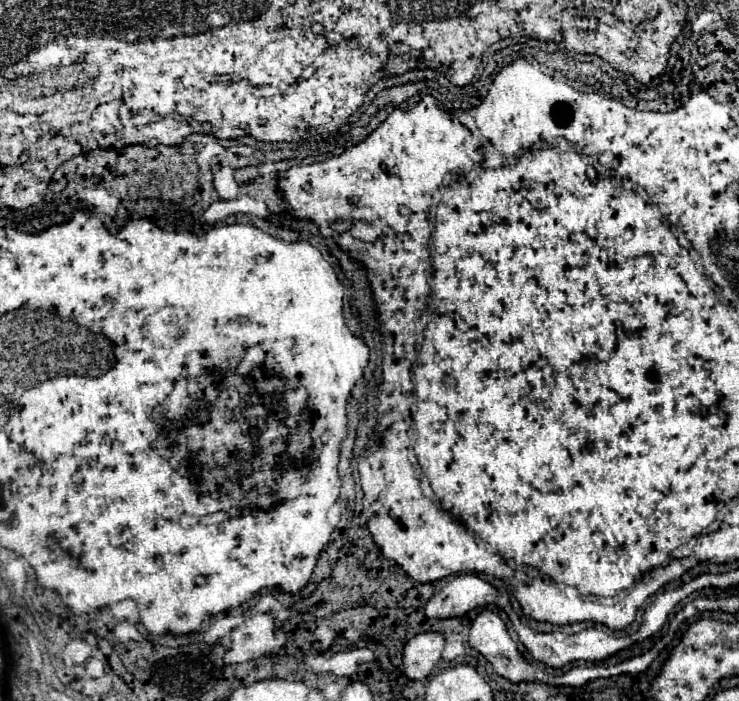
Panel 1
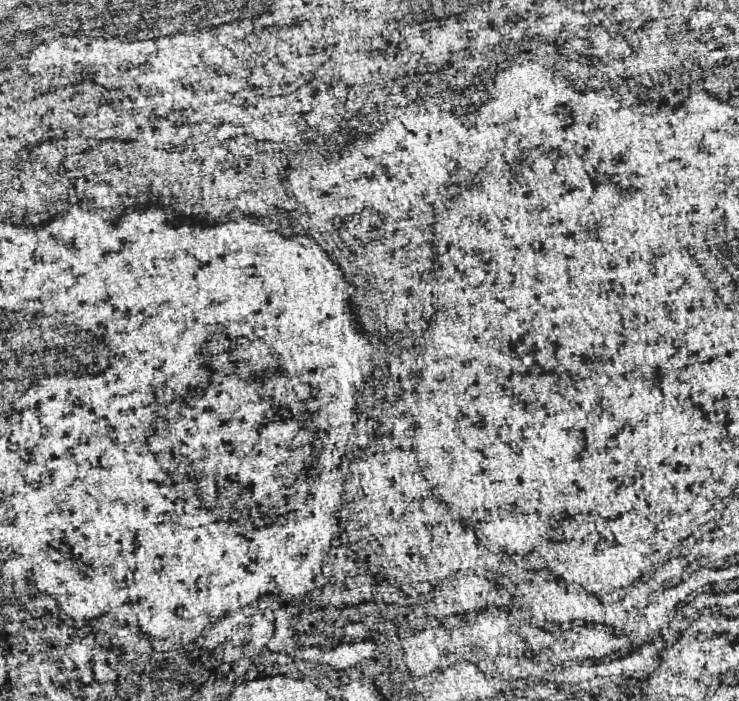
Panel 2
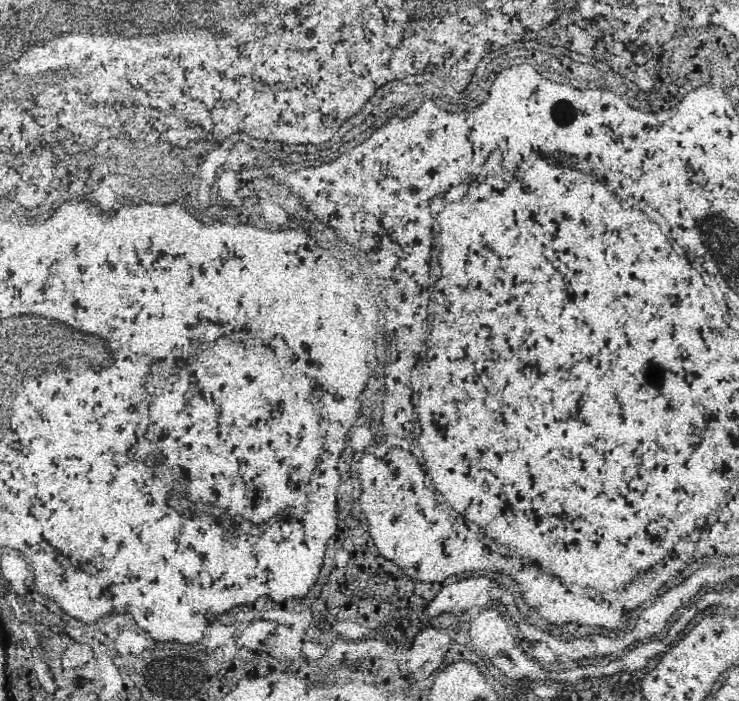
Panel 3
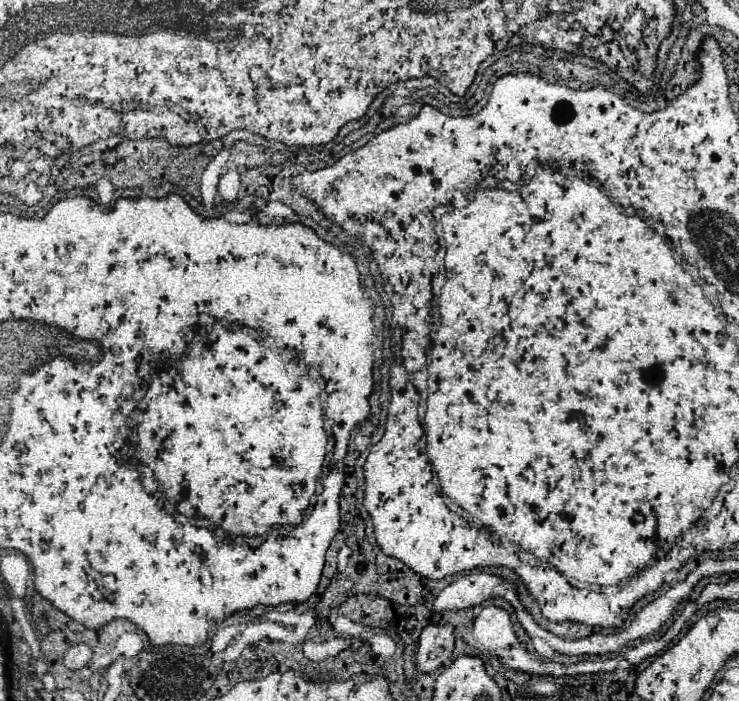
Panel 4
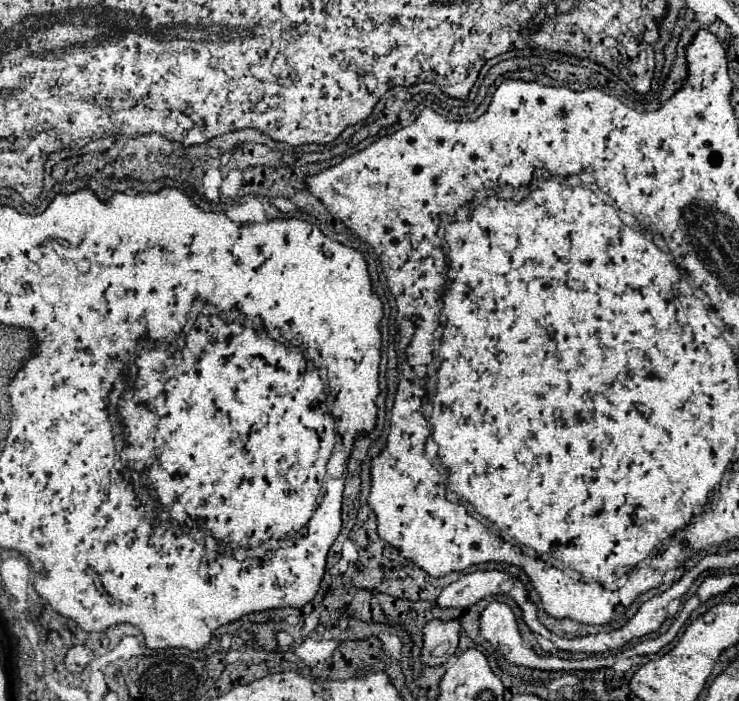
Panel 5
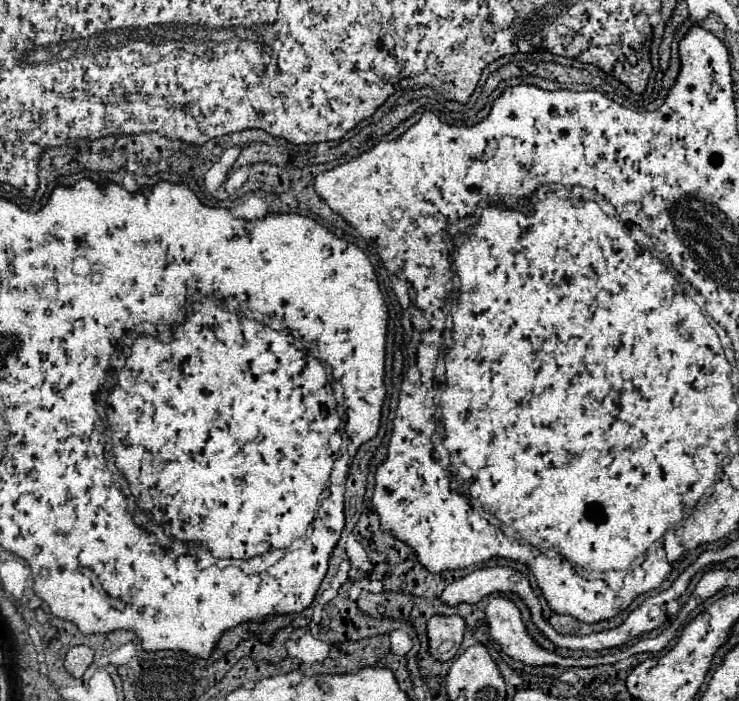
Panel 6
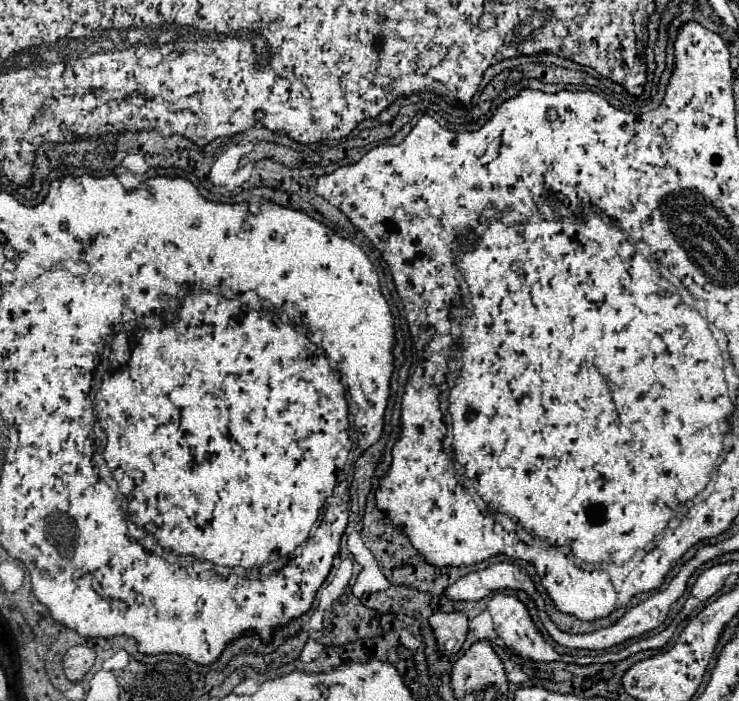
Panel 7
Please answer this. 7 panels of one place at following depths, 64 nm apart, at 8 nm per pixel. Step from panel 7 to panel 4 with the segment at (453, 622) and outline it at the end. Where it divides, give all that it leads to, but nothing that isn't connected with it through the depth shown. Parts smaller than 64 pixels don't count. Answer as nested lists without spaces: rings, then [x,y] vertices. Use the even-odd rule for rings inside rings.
[[[428,624],[418,640],[418,650],[414,656],[416,668],[420,672],[436,672],[454,650],[454,630],[452,626]]]

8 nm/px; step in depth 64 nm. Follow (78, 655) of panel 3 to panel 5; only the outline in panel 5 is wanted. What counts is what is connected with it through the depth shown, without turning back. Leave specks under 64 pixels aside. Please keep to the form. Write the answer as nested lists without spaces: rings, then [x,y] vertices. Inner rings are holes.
[[[72,646],[64,658],[64,666],[70,672],[82,672],[84,666],[92,660],[92,650],[86,646]]]

